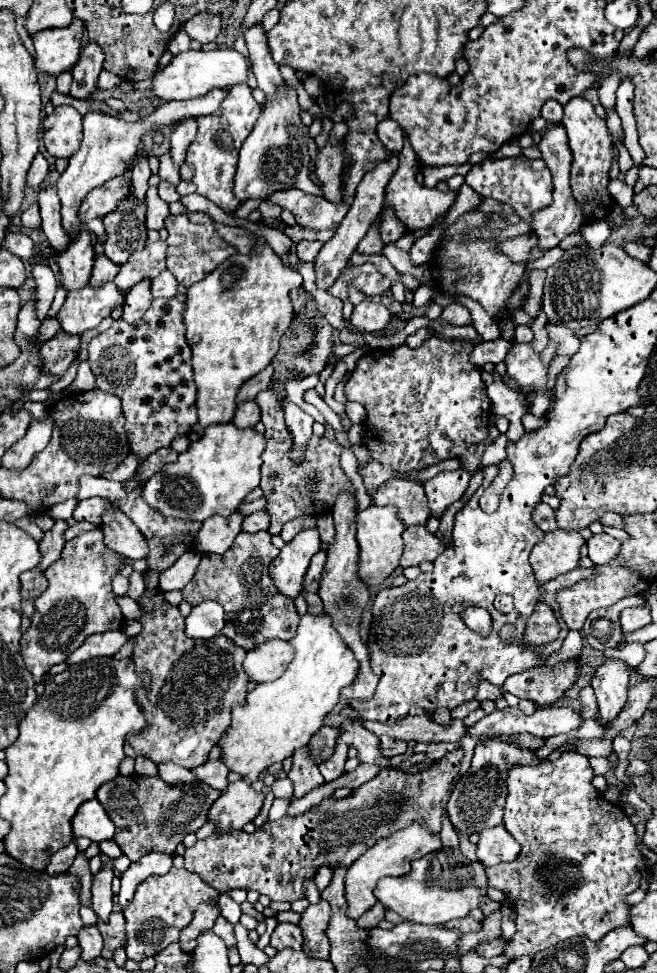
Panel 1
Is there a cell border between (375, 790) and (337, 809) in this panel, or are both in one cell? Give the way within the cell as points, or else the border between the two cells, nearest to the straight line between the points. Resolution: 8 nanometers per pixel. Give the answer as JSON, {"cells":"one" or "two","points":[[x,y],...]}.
{"cells":"one","points":[[356,803]]}

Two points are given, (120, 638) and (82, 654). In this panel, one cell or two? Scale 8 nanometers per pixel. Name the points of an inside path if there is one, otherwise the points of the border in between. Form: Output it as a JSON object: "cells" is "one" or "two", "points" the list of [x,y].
{"cells":"one","points":[[83,652]]}

